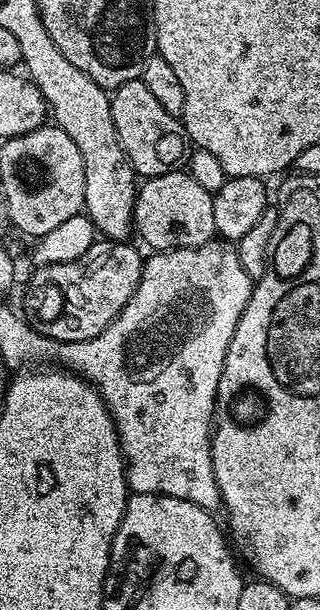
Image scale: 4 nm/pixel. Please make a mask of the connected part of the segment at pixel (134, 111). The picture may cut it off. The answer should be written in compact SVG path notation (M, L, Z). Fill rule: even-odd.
M142 81L122 84L111 95L114 128L122 144L128 163L141 179L162 176L171 170L179 170L185 164L190 151L190 143L184 132L180 118L170 116L162 104L150 93L150 88Z

